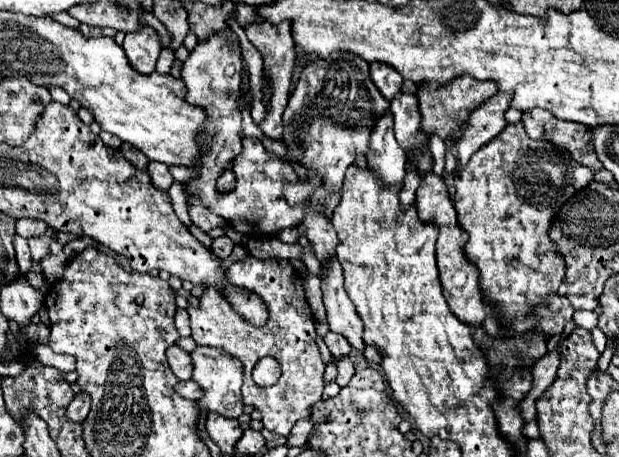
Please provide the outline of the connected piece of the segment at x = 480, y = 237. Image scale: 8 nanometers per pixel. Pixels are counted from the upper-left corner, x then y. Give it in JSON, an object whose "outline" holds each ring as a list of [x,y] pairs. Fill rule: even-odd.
{"outline":[[[518,122],[508,124],[496,140],[484,144],[464,168],[458,164],[456,172],[454,208],[460,228],[470,236],[464,254],[478,268],[484,304],[494,306],[496,320],[506,330],[506,336],[522,336],[528,332],[542,332],[544,336],[560,334],[564,324],[572,318],[574,308],[568,298],[558,296],[558,286],[564,282],[564,258],[556,252],[556,244],[548,240],[548,228],[560,206],[594,180],[592,170],[572,160],[572,156],[568,156],[564,148],[556,148],[556,144],[530,140],[524,132],[524,124]]]}

